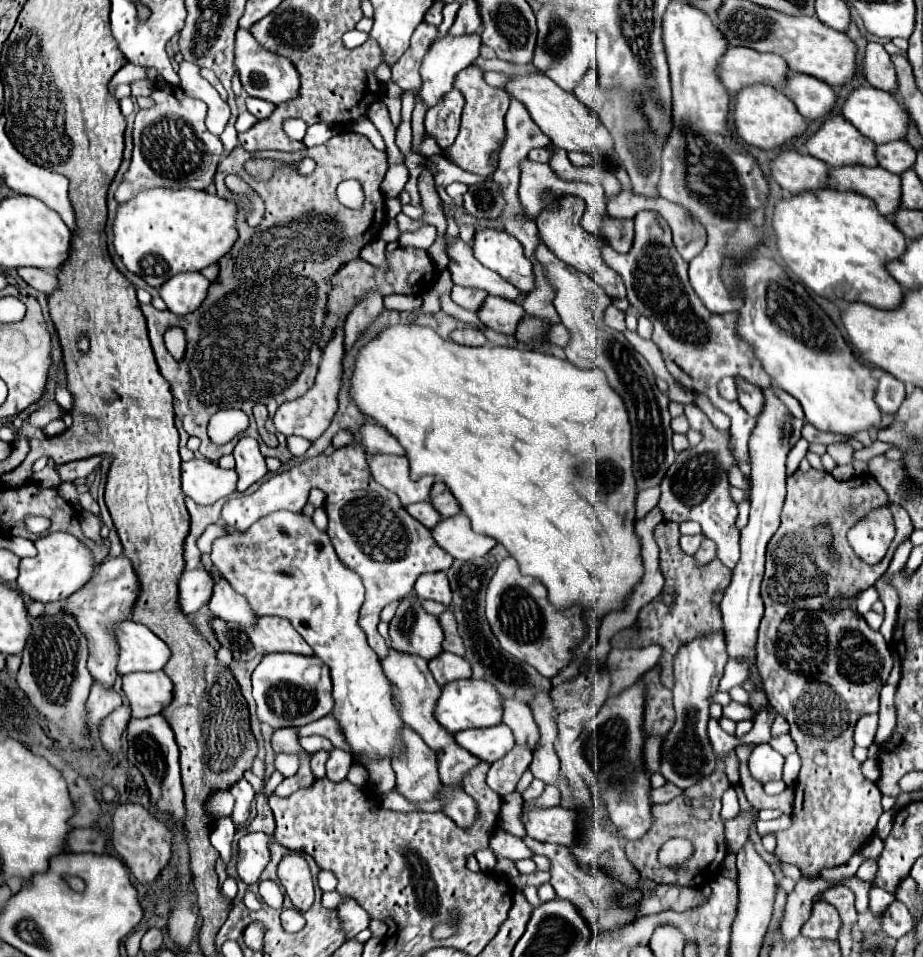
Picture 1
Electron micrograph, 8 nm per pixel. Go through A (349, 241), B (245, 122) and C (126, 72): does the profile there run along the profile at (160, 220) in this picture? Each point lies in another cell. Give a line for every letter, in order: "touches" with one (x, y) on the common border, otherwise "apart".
A: touches (228, 251)
B: apart
C: apart

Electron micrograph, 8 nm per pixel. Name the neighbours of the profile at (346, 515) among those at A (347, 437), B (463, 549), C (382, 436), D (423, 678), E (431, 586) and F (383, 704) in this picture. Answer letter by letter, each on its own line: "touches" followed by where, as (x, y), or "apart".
A: touches (341, 446)
B: touches (441, 547)
C: touches (363, 447)
D: touches (386, 655)
E: touches (424, 573)
F: touches (363, 600)

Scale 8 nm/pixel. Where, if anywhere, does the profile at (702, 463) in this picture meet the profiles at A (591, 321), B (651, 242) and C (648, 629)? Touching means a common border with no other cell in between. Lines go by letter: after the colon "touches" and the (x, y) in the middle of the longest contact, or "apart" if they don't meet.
A: touches (668, 469)
B: touches (731, 449)
C: touches (723, 564)

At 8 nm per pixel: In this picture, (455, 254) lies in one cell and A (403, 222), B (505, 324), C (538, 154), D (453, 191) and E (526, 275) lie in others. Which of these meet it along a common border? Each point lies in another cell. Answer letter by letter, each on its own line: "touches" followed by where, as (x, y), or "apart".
A: apart
B: touches (501, 297)
C: apart
D: apart
E: touches (494, 271)

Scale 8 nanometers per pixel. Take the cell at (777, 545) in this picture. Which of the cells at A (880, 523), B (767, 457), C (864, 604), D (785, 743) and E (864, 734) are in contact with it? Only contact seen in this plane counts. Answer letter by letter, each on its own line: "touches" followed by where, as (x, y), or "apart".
A: touches (851, 546)
B: touches (764, 568)
C: touches (855, 600)
D: touches (792, 740)
E: touches (853, 734)

